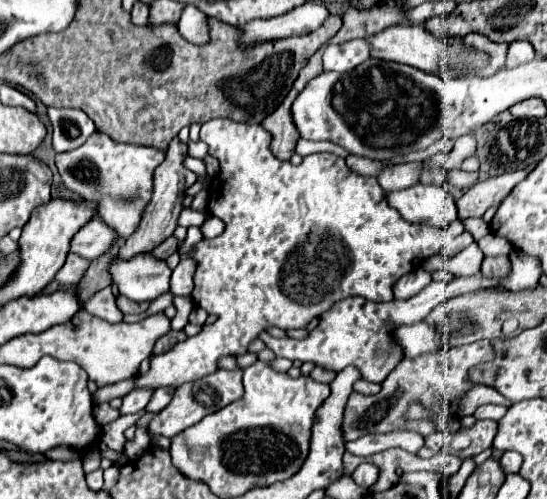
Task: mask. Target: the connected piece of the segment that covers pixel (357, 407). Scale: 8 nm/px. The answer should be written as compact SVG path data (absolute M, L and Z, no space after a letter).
M478 341L478 343L454 347L446 353L436 351L436 353L424 353L424 355L418 355L412 359L404 359L396 367L396 371L392 371L390 377L382 383L382 391L378 395L366 397L356 391L350 393L346 409L344 409L344 421L342 421L344 443L354 441L354 439L362 437L364 433L394 431L394 427L406 427L408 431L416 431L420 435L430 435L434 431L434 423L402 419L408 405L412 401L418 401L426 409L442 415L444 407L450 407L450 403L454 403L454 399L458 399L458 395L464 395L470 389L470 383L466 383L466 371L470 371L470 367L476 367L490 359L494 359L490 341Z

